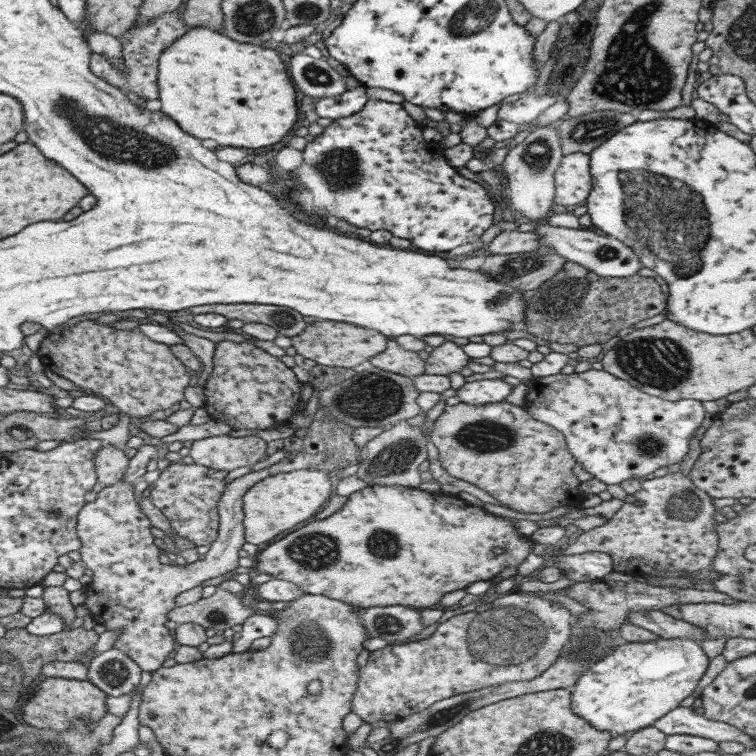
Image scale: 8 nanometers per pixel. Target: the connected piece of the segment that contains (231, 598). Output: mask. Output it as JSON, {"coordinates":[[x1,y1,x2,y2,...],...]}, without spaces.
{"coordinates":[[218,586,212,596,170,610,168,620,178,624,191,622,222,632,227,628,238,630,246,618,256,613,255,608,244,606,240,597]]}

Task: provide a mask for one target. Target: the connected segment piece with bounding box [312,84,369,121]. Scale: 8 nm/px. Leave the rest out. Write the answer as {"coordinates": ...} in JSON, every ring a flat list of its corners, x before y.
{"coordinates":[[362,84,354,90,347,91,341,96,322,98,314,102,316,113,322,118,331,118,333,121,338,118,348,118,364,109,369,97,368,88]]}

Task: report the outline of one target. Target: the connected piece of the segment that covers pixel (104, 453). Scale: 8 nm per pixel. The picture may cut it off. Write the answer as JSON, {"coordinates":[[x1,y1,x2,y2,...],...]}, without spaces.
{"coordinates":[[105,444,94,456,97,482,104,486,116,484,124,478,130,459,124,450]]}

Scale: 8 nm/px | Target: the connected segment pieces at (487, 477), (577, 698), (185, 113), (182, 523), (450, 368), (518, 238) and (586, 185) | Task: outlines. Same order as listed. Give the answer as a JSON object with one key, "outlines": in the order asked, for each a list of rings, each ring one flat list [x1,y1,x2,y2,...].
{"outlines":[[[506,401,472,405,458,403,447,405,433,424,431,440,438,447,441,467,448,474,470,482,488,492,508,509,524,514,545,514,561,507,581,508,586,493,578,490,580,480,572,473,576,459,567,447,564,435,530,417,525,406,516,406]],[[658,637,651,642,632,642,618,646,610,656,605,656,584,675,580,675,572,687,572,710,600,731,630,735,644,727,653,725,666,713,680,707,680,702,696,690,702,676,706,674,710,658,701,644,688,638]],[[205,27,190,28,183,38,174,42,172,46,163,50,159,59,158,68,158,89,160,102,162,102,162,112,170,114,172,120,178,122,178,126,188,132,194,138,200,140,216,140,220,146,236,146,236,148,262,148,262,146,272,146,278,144,284,136,292,134,292,128,298,120,298,98,296,98,296,88,294,84,290,84,290,76,286,70,286,64,282,58,278,56,278,52,274,49,261,48,260,45,253,46,244,42,231,40,228,34,224,35,220,32,212,31]],[[191,461,163,465,162,475,151,489,150,499,170,521,176,534,197,547,210,546,219,534,218,501,226,488,228,471,214,470]],[[446,341,430,352,425,360,425,372,431,375,448,375,460,372,468,363,469,356,463,351,463,347]],[[507,230,494,235,492,242,485,248,486,254,518,254,539,249,540,235,536,231,520,232]],[[582,152,563,156,554,177,557,204,584,204,592,190,590,162,590,155]]]}

